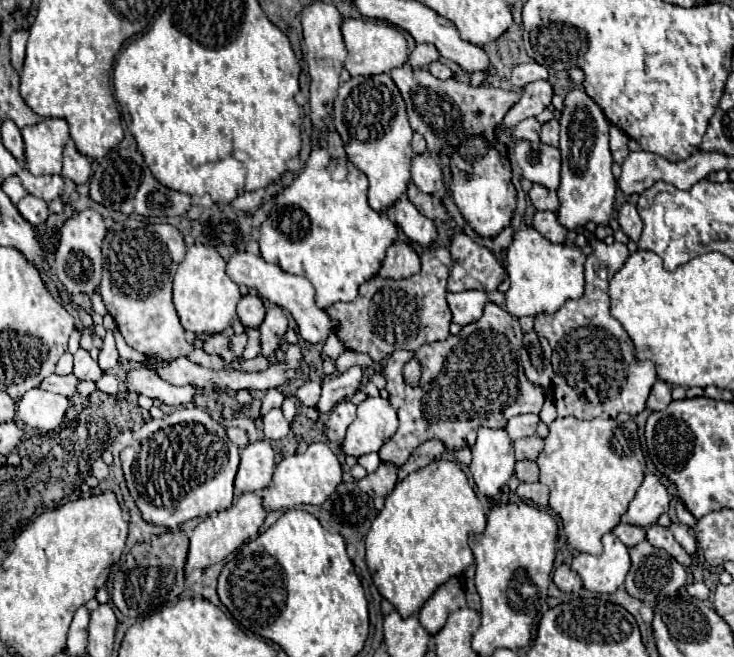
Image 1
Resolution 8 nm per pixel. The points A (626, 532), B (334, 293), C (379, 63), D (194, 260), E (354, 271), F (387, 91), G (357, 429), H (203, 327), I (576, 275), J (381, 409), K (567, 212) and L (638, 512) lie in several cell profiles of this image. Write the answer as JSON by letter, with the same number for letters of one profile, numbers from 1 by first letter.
{"A":1,"B":2,"C":3,"D":4,"E":2,"F":5,"G":6,"H":4,"I":7,"J":6,"K":8,"L":9}

